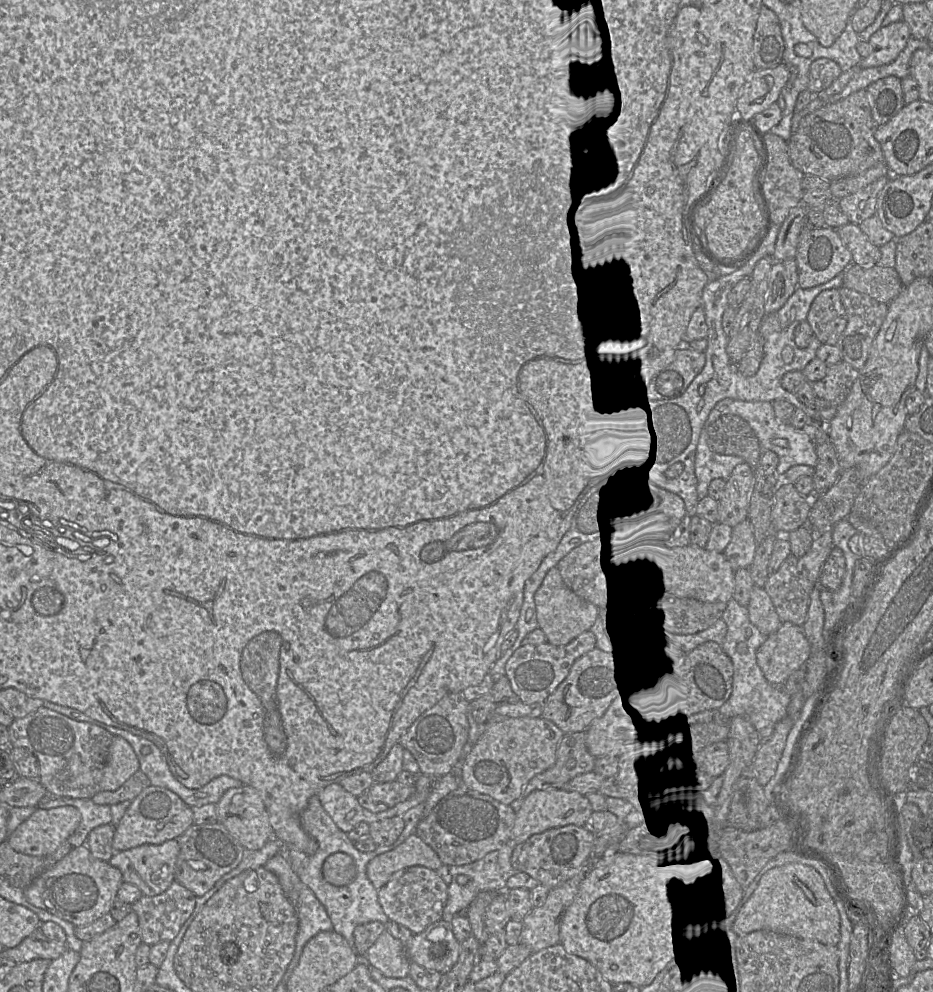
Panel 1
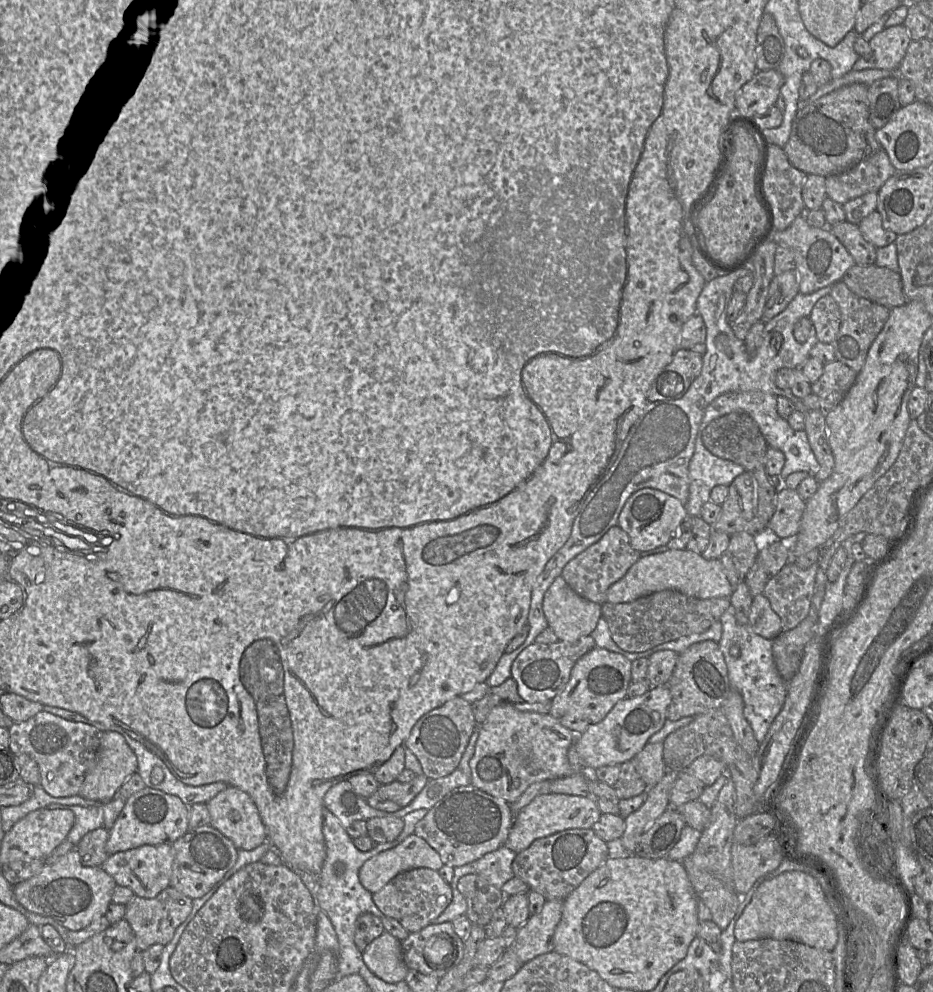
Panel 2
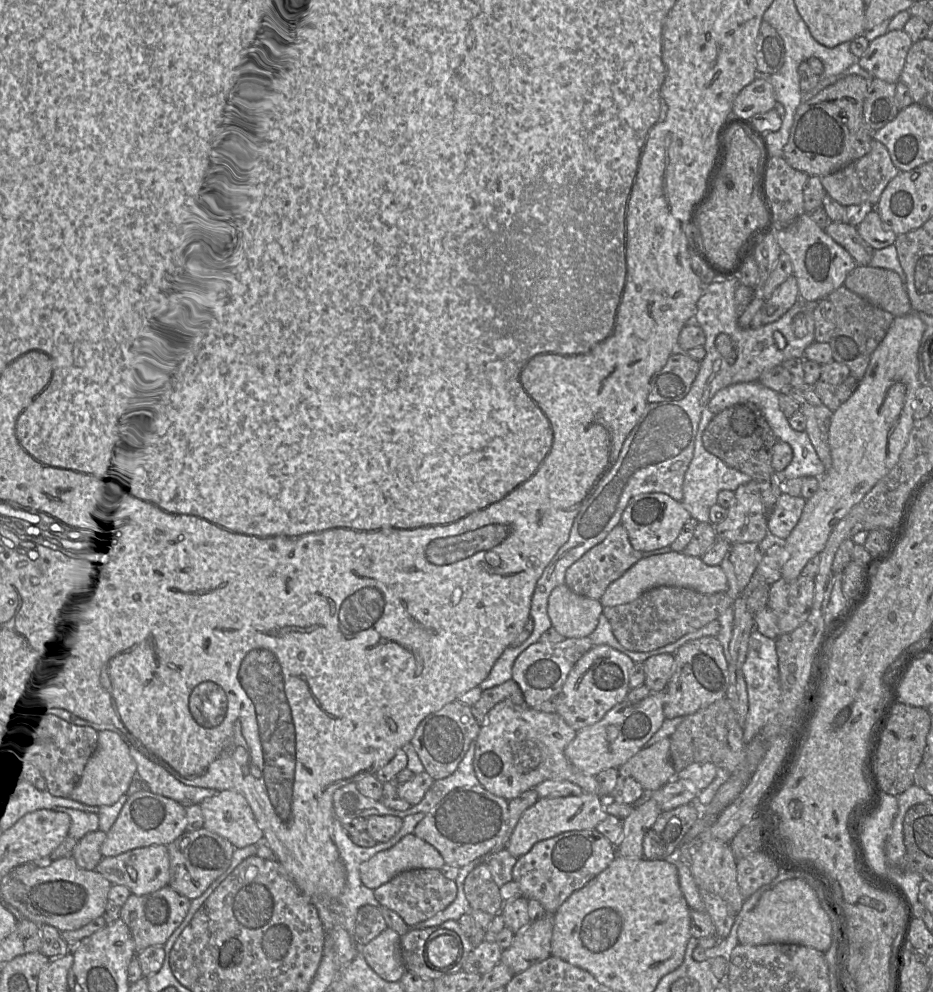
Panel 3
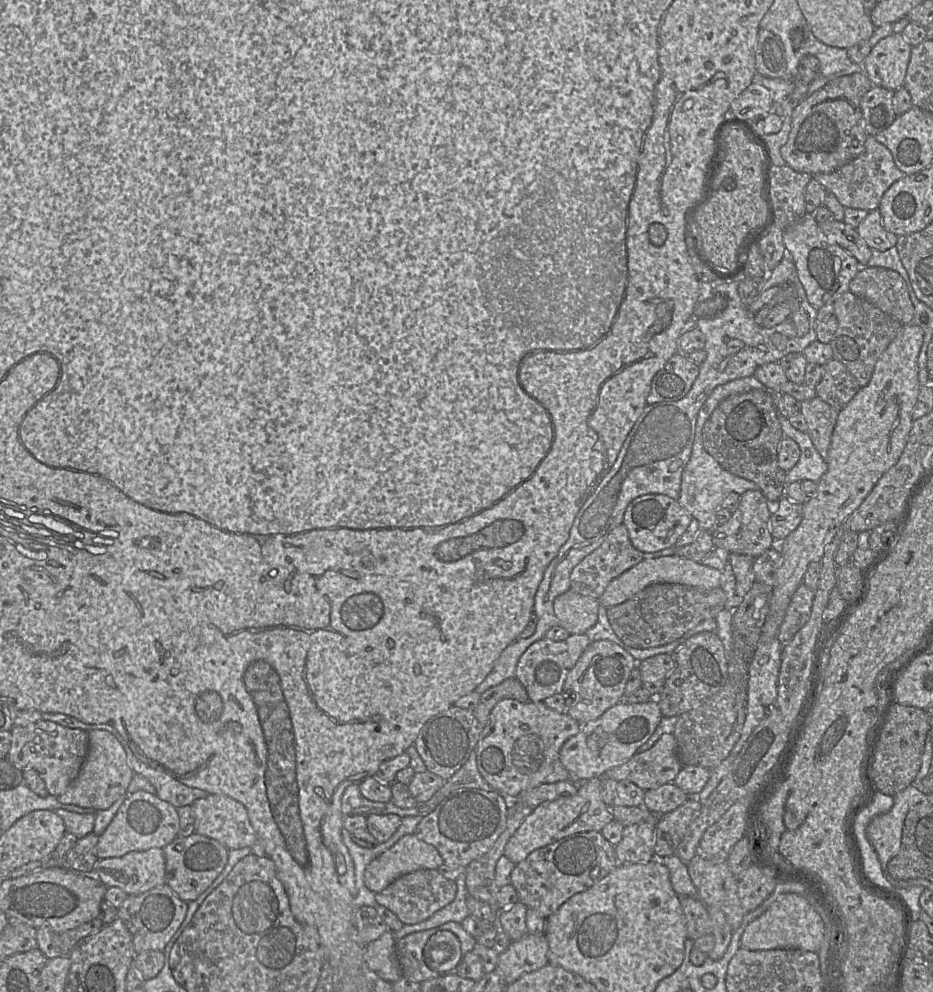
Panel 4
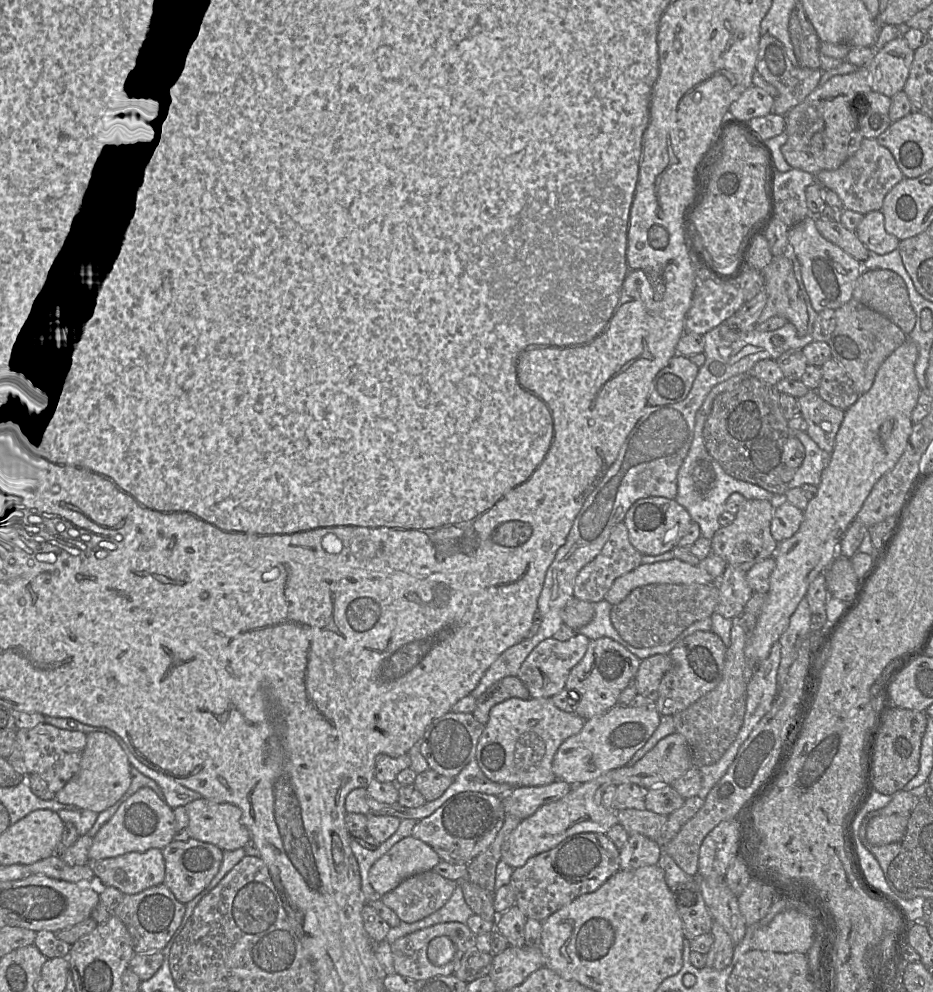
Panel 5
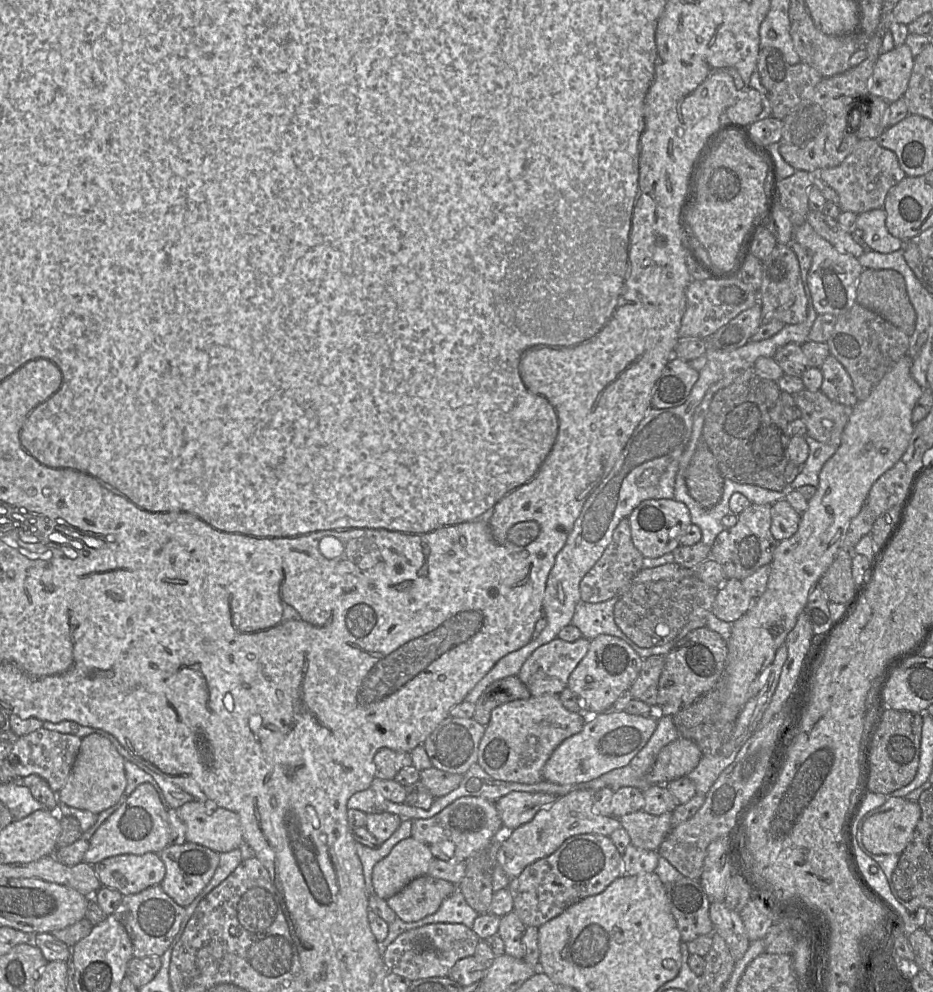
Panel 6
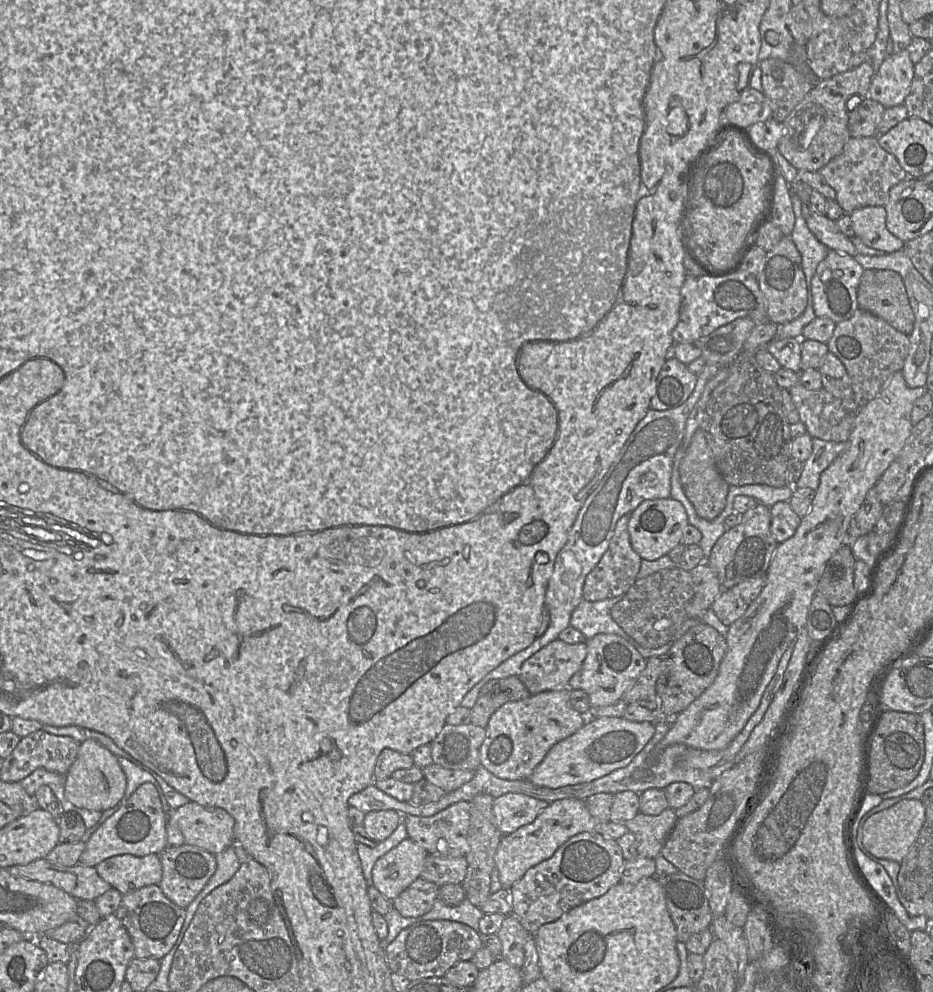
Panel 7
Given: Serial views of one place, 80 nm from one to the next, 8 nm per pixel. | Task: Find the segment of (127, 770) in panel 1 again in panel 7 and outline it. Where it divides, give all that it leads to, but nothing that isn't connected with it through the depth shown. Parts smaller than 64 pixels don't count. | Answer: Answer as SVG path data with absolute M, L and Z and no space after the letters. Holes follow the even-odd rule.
M94 739L80 744L77 757L65 776L65 798L78 808L105 811L116 806L124 797L126 775L118 757Z

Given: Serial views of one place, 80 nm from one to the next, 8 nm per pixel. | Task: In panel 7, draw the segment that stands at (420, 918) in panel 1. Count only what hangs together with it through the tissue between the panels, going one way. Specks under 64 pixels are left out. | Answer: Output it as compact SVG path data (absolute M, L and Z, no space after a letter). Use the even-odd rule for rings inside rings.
M419 877L391 902L403 917L423 916L432 909L439 890L435 883Z

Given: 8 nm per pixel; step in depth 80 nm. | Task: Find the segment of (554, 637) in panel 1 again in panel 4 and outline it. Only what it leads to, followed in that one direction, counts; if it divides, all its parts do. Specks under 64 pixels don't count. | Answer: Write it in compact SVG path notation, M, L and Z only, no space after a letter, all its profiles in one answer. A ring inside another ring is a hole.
M569 590L555 599L553 608L558 626L566 629L570 635L583 635L598 620L599 599Z

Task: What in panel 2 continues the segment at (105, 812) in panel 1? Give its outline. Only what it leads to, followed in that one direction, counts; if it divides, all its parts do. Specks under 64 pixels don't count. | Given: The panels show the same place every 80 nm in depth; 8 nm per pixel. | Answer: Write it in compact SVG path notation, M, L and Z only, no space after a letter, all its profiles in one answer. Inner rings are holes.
M50 804L43 809L70 809L75 815L75 822L66 839L75 847L79 841L88 832L100 828L104 825L104 812L102 805L100 806L80 806L80 805L61 805Z

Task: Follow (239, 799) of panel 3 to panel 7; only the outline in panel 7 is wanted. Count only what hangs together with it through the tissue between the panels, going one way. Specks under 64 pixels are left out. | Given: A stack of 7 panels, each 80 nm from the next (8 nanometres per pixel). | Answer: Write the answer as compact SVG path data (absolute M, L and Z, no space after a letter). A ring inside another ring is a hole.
M189 801L176 810L169 810L168 818L169 822L176 825L182 832L186 844L198 846L214 855L234 845L235 819L223 808L204 807Z

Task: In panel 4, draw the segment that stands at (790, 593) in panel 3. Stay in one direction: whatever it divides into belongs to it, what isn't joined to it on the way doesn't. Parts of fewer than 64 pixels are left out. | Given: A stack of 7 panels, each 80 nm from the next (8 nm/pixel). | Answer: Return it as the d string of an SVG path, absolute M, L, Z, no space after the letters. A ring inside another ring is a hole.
M804 583L798 587L792 596L777 635L777 639L782 645L791 641L795 634L808 622L814 597L815 591L811 590Z

